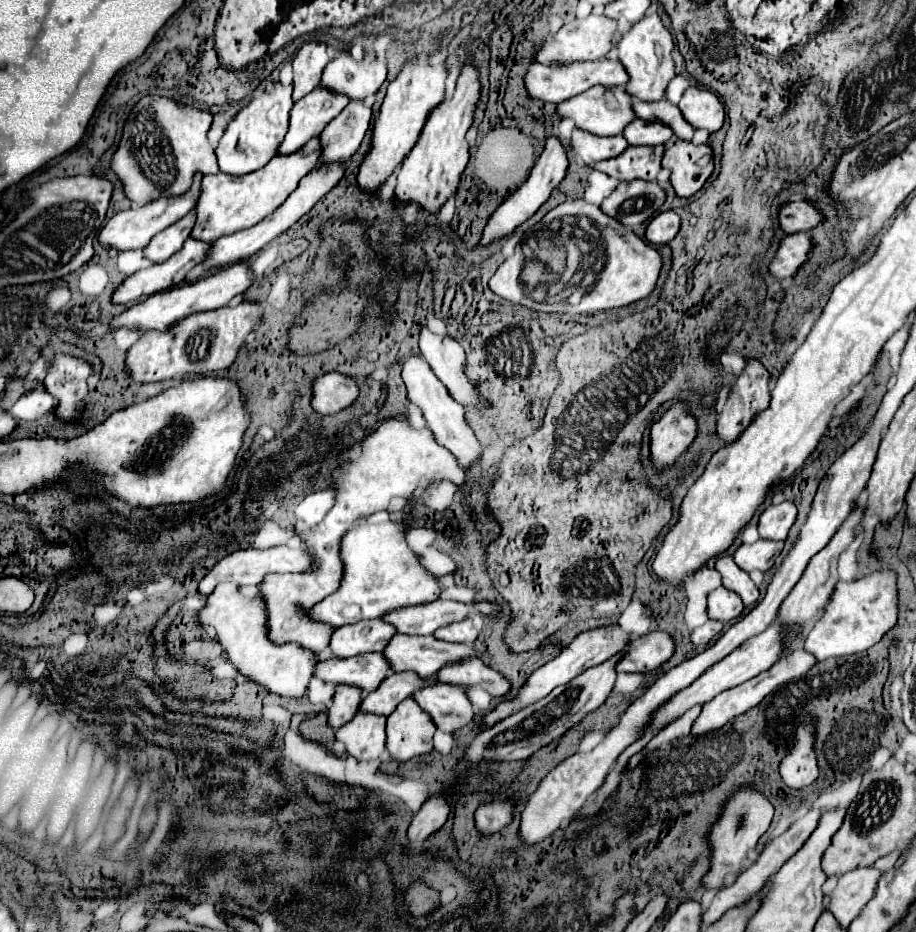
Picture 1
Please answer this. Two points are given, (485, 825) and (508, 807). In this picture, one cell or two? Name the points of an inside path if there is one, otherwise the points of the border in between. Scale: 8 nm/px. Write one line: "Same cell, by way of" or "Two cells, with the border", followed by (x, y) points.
Same cell, by way of (481, 815)

